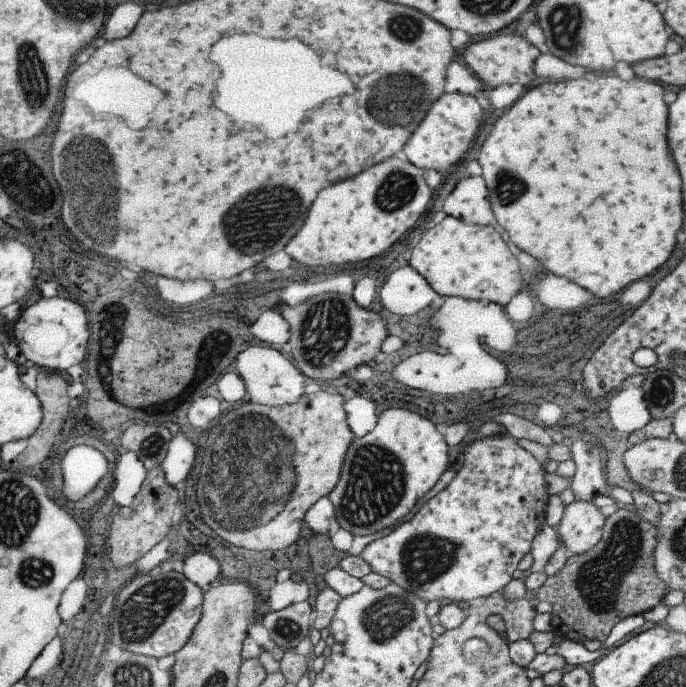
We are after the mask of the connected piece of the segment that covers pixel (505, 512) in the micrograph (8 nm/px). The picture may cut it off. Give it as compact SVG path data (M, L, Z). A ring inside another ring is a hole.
M511 434L495 435L494 437L485 437L468 444L463 450L460 460L457 463L456 477L450 484L427 501L427 504L421 506L421 510L414 514L413 520L405 521L401 526L391 531L384 537L375 539L369 543L363 550L361 556L371 565L373 571L390 578L393 583L407 589L409 592L417 593L427 602L431 600L441 600L445 603L468 602L470 605L483 602L486 598L499 594L511 580L515 570L519 568L519 562L531 552L533 538L537 532L545 526L545 502L547 502L547 482L545 482L546 468L542 462L539 462L531 452L518 443L518 440Z

